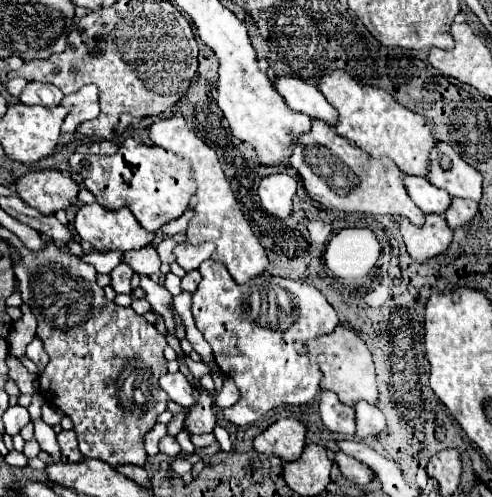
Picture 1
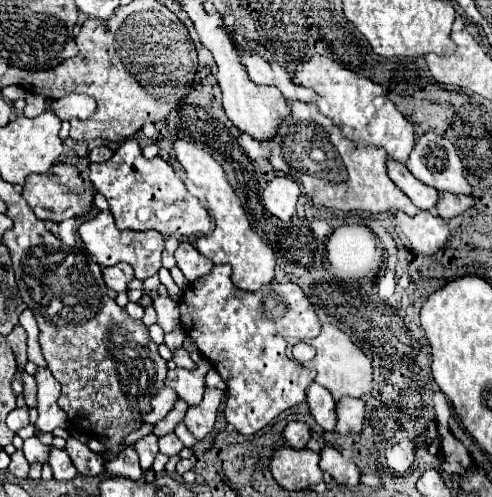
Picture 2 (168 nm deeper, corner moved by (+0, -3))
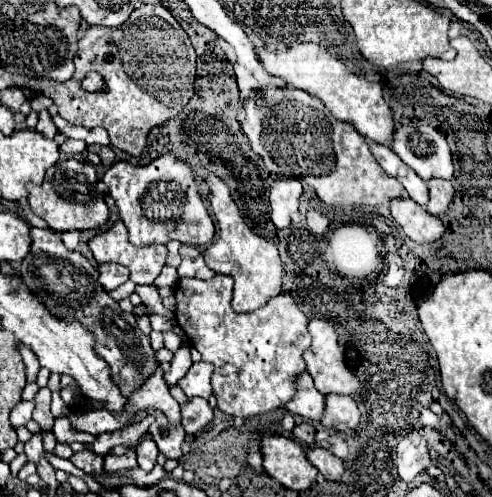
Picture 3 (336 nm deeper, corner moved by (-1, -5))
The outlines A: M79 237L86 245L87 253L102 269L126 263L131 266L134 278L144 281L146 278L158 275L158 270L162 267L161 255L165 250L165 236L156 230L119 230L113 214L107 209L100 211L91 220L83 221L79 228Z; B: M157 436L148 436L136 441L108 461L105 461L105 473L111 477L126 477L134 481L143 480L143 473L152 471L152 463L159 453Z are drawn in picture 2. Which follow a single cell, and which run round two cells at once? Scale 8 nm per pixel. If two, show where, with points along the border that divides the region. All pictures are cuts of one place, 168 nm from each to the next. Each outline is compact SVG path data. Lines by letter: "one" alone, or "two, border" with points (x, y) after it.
A: one
B: two, border (133, 445), (137, 453), (139, 466), (144, 471)

